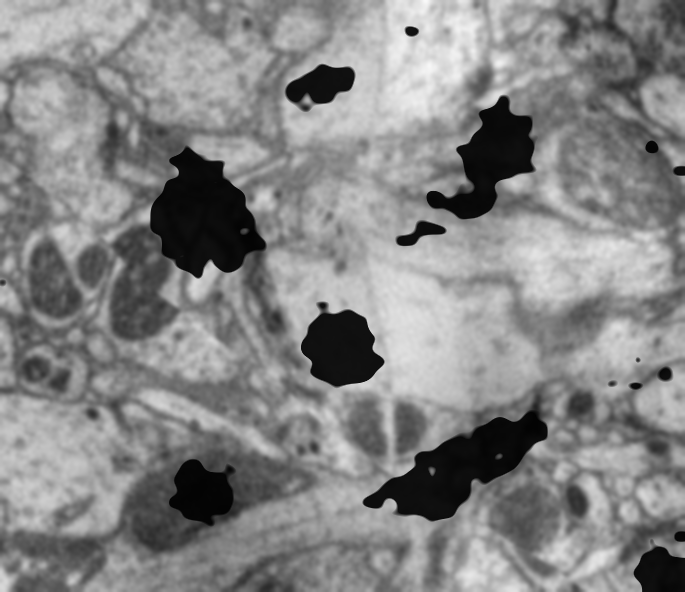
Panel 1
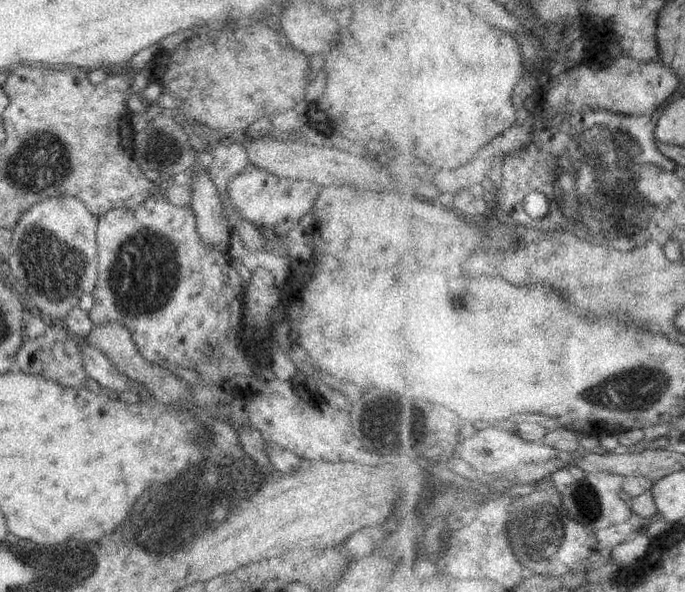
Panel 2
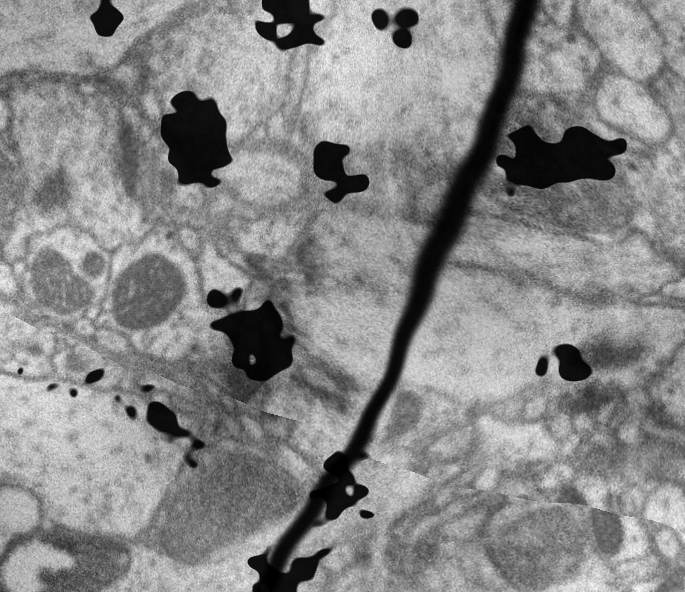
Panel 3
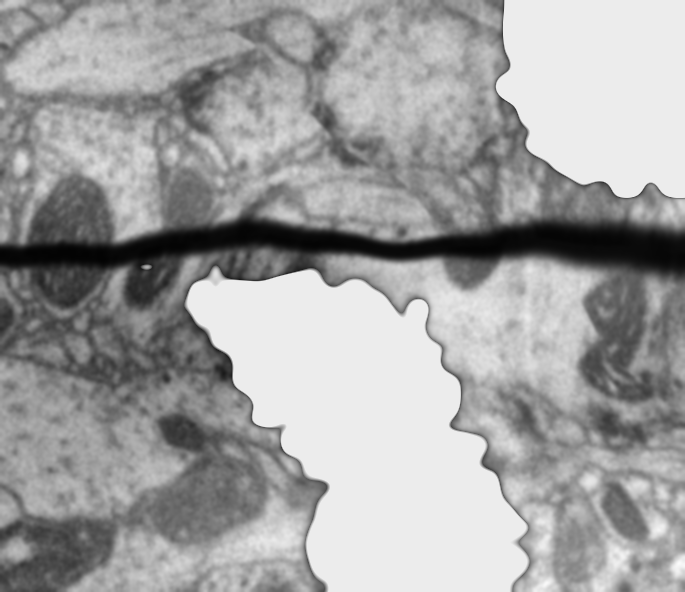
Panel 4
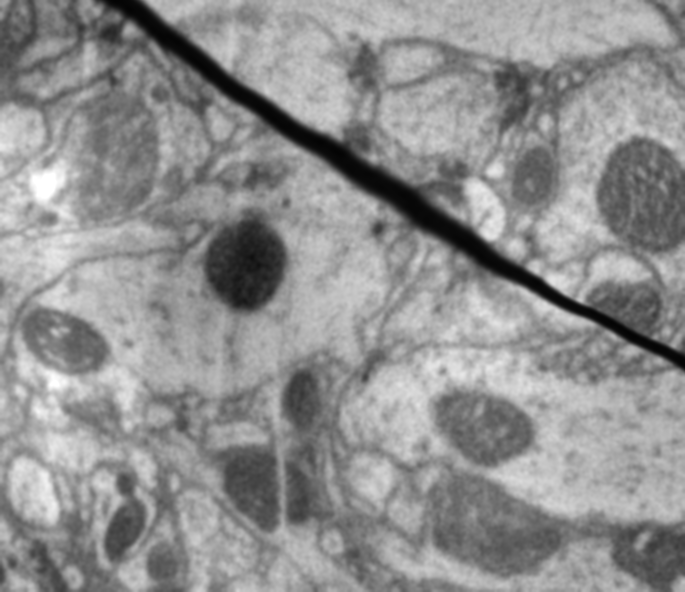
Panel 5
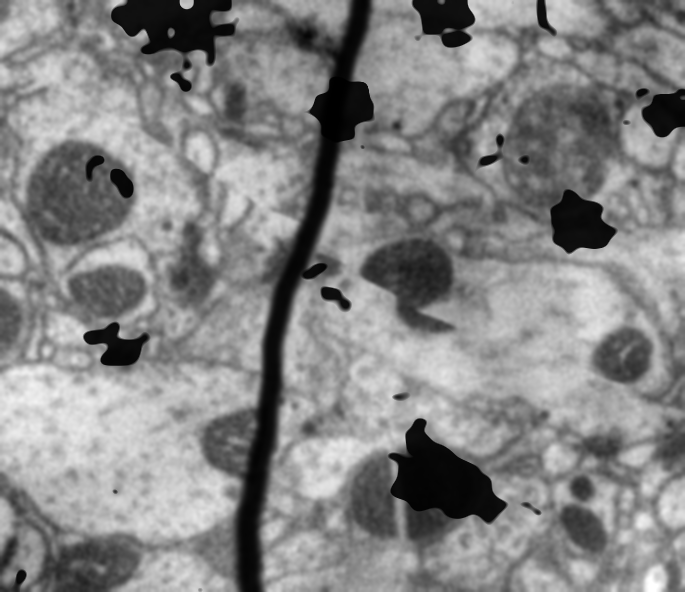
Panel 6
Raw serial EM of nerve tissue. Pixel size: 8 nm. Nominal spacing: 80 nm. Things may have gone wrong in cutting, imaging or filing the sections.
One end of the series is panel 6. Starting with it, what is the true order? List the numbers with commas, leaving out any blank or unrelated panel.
6, 5, 4, 2, 3, 1

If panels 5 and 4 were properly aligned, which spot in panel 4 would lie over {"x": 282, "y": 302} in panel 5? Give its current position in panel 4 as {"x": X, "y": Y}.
{"x": 424, "y": 288}

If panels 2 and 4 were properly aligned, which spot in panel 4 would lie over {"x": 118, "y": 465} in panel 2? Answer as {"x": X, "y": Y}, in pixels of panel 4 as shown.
{"x": 118, "y": 451}

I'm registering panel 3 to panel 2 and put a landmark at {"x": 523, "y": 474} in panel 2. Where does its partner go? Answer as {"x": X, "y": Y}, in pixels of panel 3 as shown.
{"x": 499, "y": 472}

